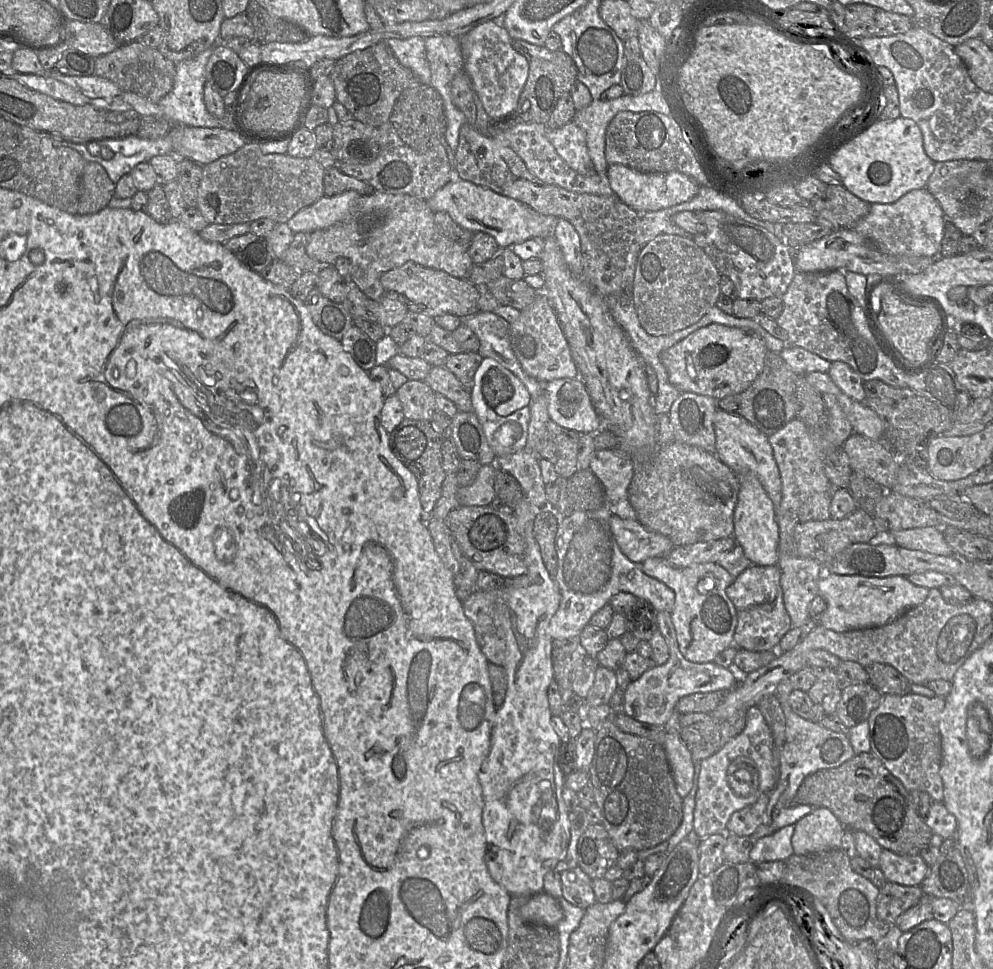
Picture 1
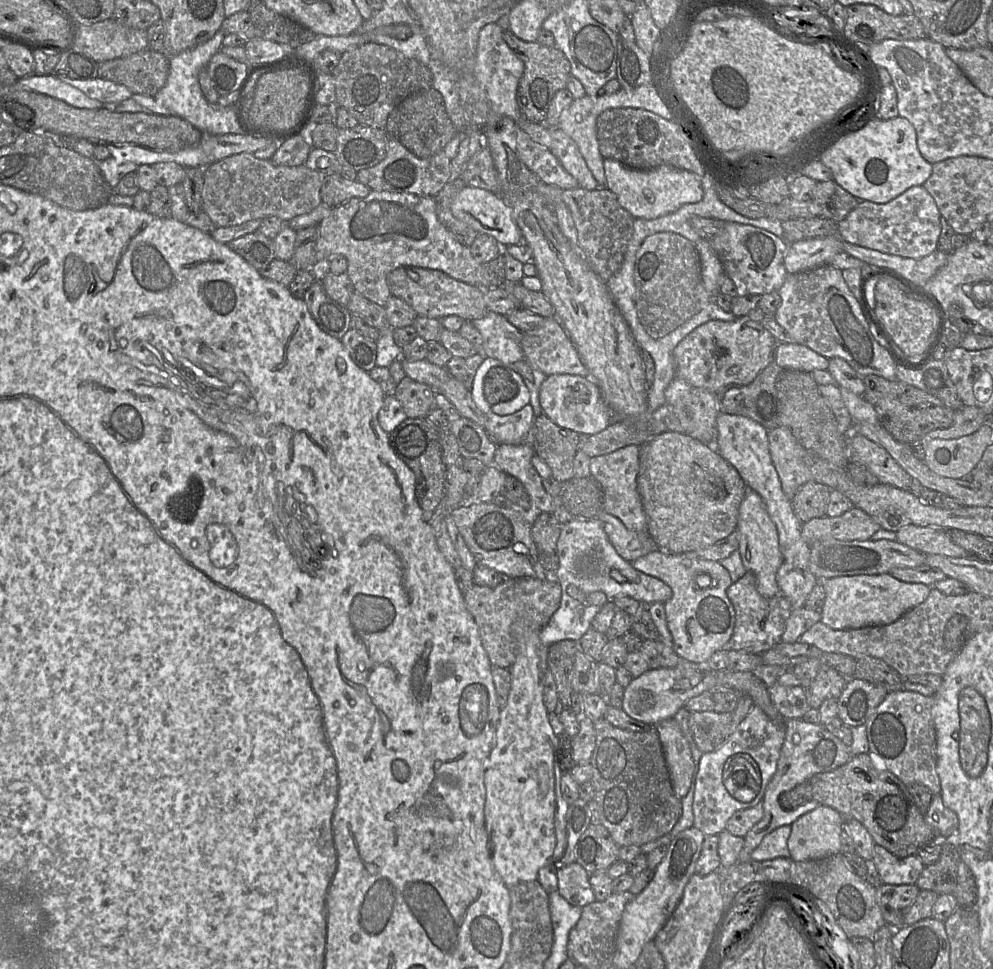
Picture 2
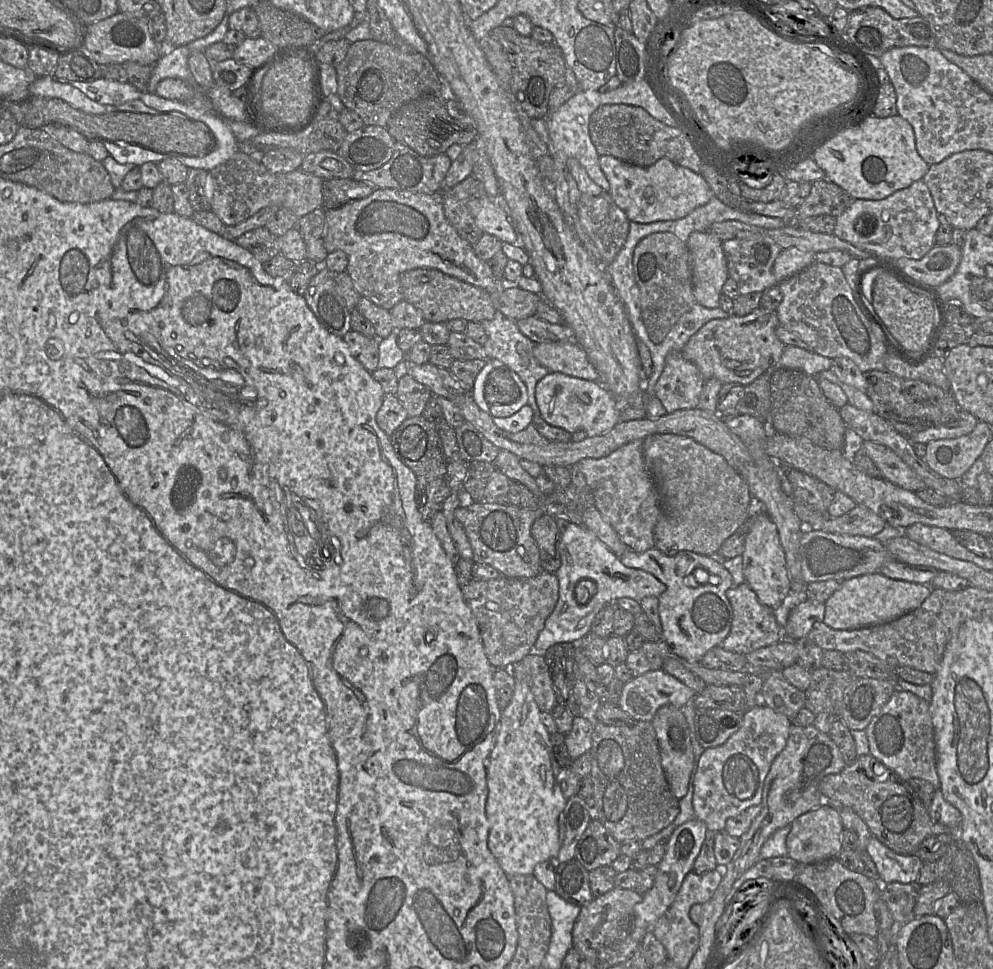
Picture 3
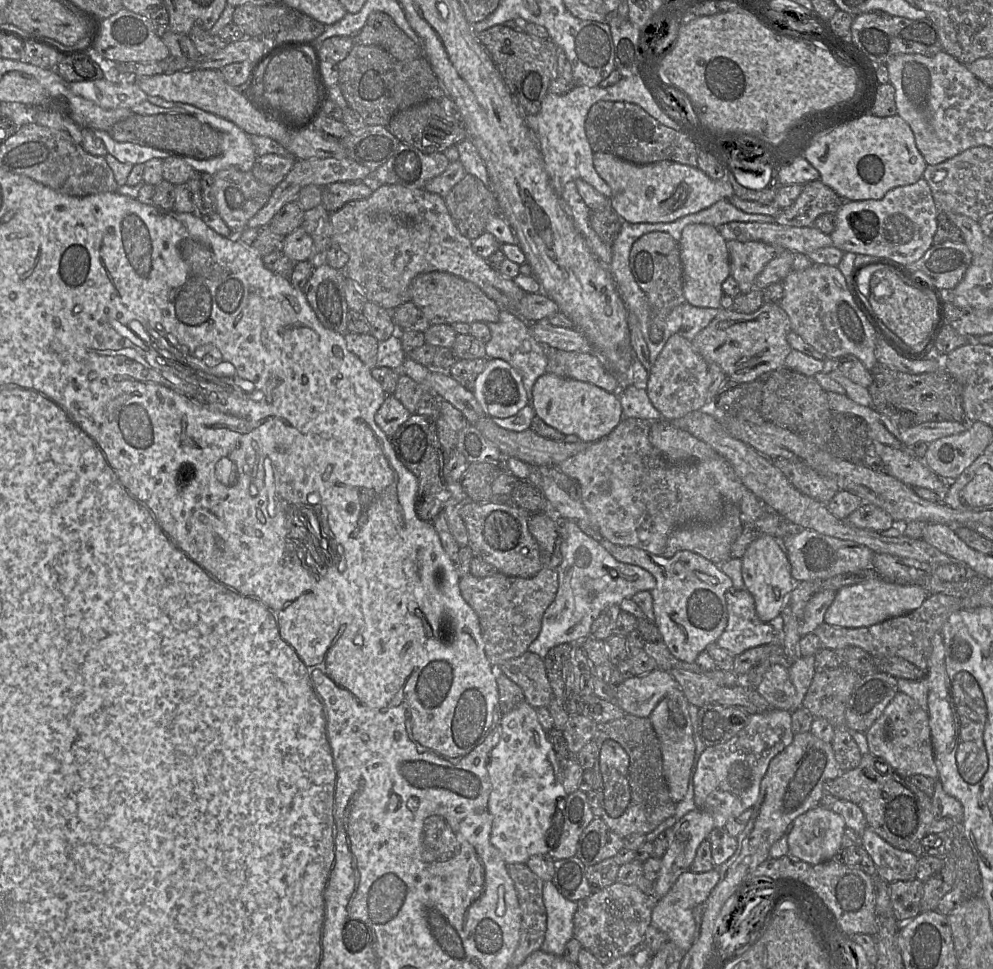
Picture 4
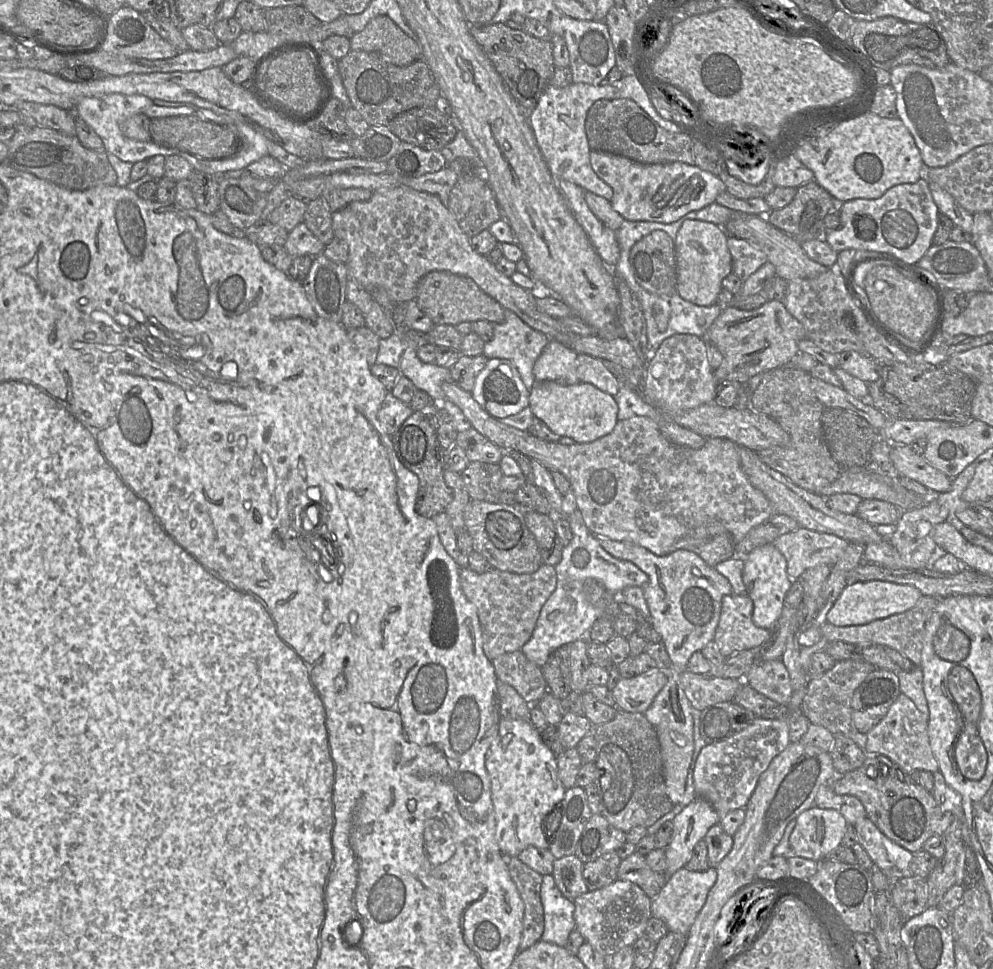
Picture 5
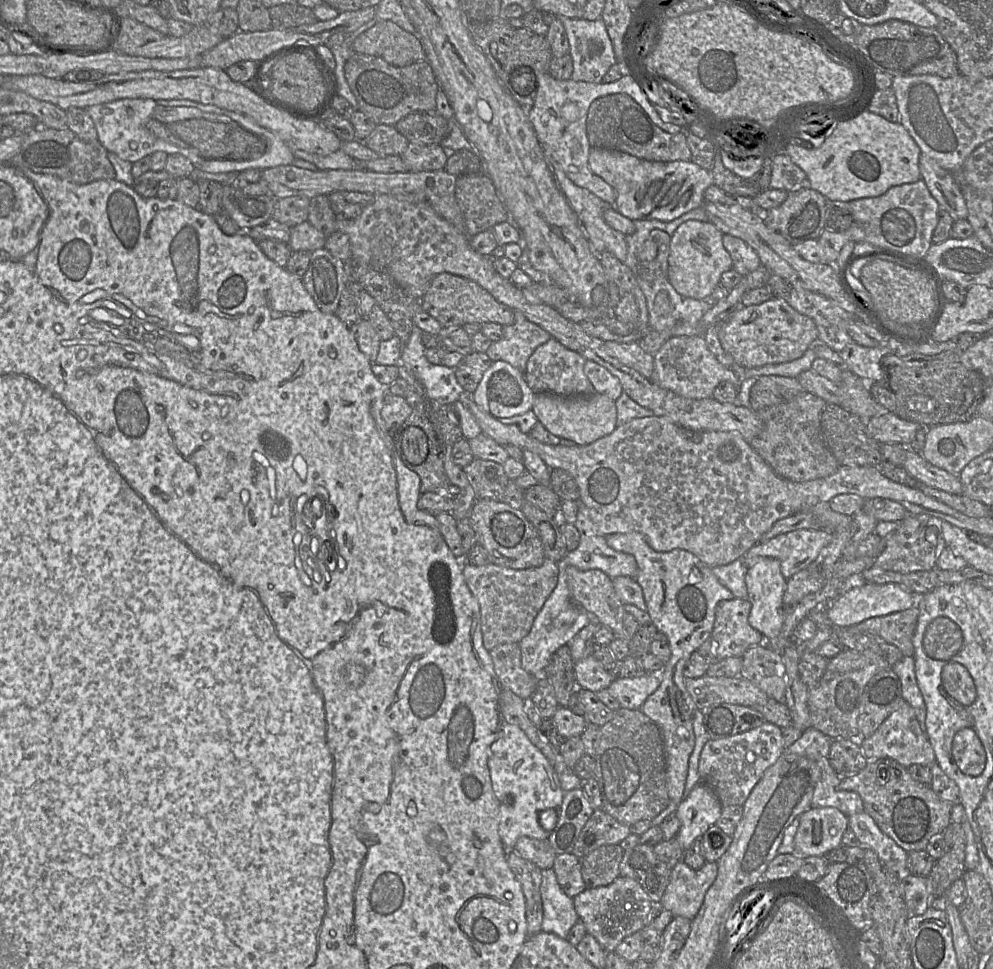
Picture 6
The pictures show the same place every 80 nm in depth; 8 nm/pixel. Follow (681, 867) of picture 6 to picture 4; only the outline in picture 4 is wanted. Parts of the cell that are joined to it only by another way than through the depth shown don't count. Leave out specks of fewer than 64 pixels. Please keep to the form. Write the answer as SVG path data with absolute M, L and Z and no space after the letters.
M716 867L703 873L694 873L690 870L682 873L668 893L654 902L650 925L665 933L669 941L687 952L693 944L695 934L693 909L706 901L719 879L720 875Z

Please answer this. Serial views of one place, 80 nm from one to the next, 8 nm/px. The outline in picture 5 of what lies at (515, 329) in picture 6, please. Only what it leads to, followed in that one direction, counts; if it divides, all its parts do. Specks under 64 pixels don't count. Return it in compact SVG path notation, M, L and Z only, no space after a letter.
M505 309L505 319L501 323L493 323L493 337L485 343L483 354L488 358L509 359L519 371L523 383L531 390L536 379L533 366L545 346L551 340L546 334L527 325L516 313Z

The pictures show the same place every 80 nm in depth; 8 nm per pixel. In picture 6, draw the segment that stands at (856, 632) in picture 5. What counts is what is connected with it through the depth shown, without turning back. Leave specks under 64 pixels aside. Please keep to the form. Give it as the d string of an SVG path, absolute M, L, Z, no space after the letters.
M916 604L907 610L867 619L854 627L863 633L877 635L893 644L904 656L914 656L913 635L917 626L919 609Z

